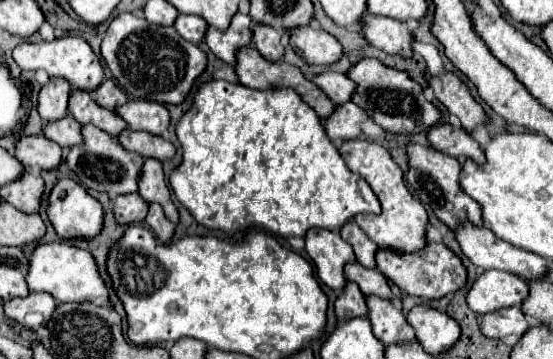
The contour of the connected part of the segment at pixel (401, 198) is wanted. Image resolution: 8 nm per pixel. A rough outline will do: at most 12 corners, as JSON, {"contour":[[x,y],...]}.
{"contour":[[344,141],[348,169],[380,199],[380,215],[356,215],[380,247],[426,247],[428,215],[392,155]]}

